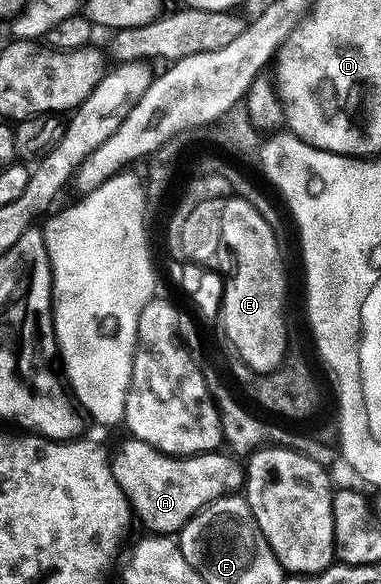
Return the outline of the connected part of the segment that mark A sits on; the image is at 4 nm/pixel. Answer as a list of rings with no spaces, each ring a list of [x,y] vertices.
[[[128,439],[117,450],[112,450],[111,464],[113,474],[129,500],[129,508],[146,525],[148,532],[153,535],[177,535],[181,528],[196,515],[200,509],[206,509],[215,499],[236,494],[245,484],[245,471],[236,456],[225,451],[211,453],[194,453],[192,455],[174,455],[161,453],[145,441]]]

